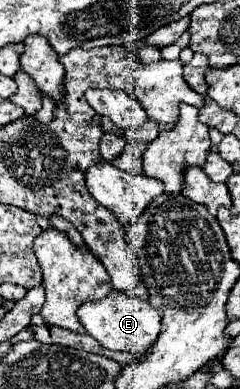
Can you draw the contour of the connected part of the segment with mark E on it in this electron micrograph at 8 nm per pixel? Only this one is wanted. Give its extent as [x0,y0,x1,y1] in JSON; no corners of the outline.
[77,291,161,353]

